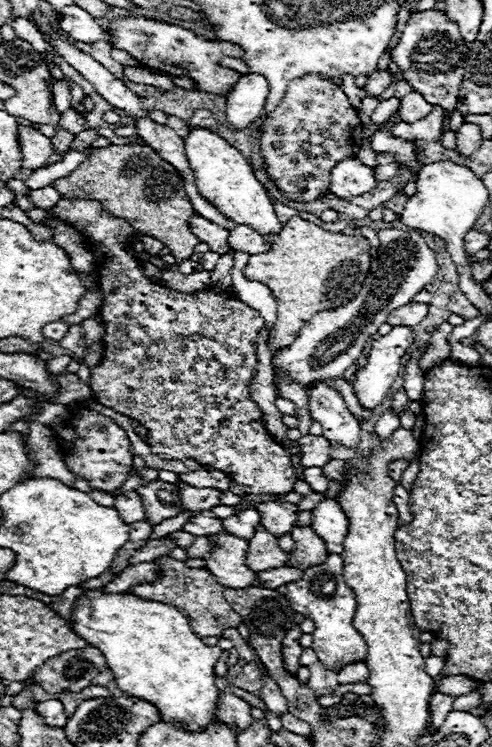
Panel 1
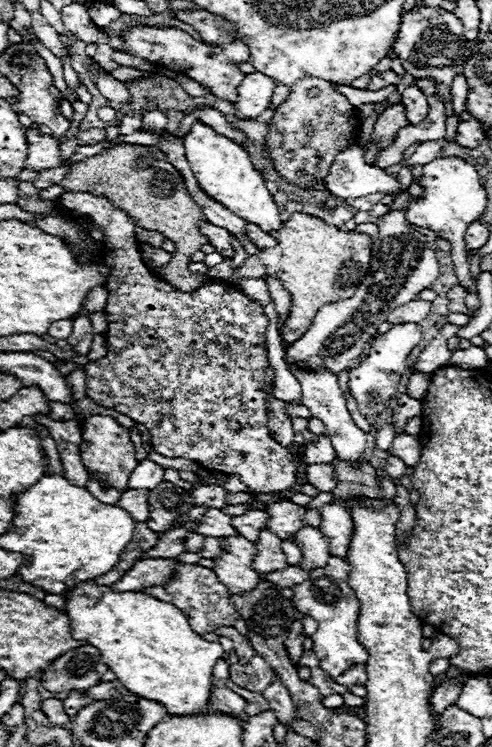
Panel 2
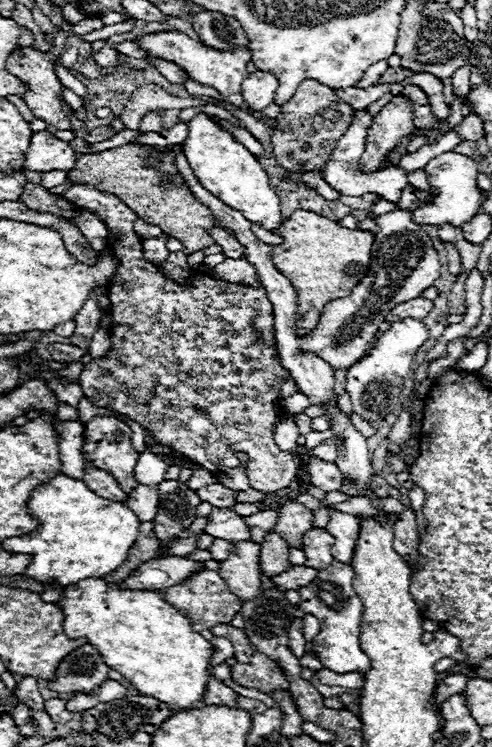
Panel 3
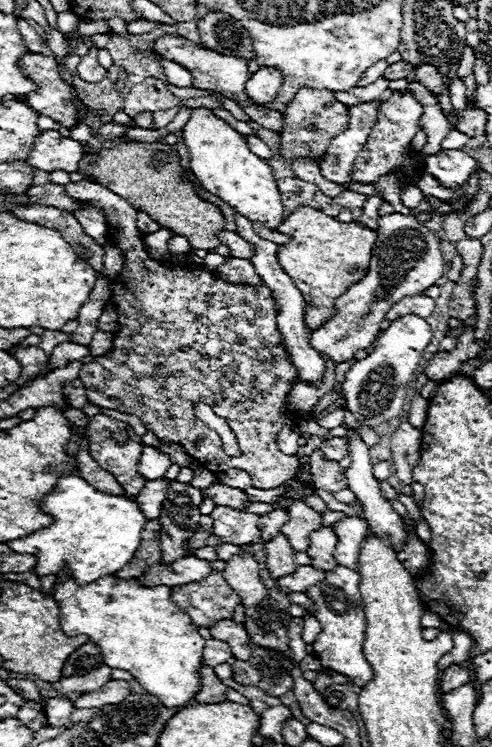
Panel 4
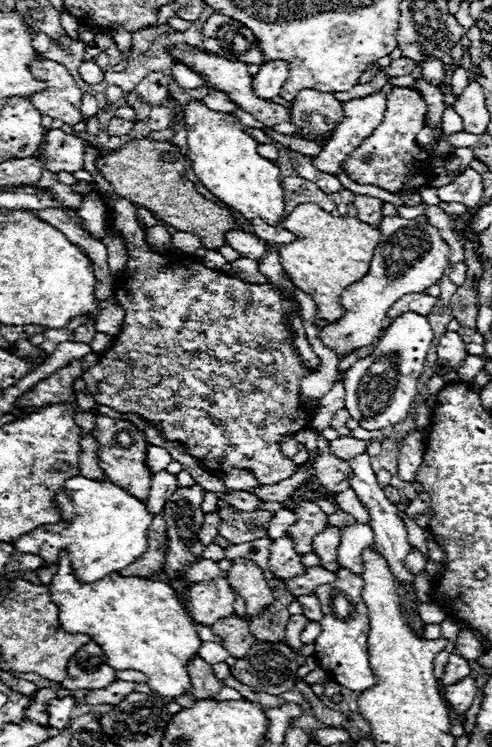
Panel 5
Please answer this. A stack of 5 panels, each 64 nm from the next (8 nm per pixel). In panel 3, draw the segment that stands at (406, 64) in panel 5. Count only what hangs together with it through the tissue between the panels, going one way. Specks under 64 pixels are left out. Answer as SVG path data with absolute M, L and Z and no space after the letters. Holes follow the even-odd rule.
M388 68L382 76L380 76L380 84L394 84L394 82L402 82L406 76L410 76L412 72L408 72L406 68Z

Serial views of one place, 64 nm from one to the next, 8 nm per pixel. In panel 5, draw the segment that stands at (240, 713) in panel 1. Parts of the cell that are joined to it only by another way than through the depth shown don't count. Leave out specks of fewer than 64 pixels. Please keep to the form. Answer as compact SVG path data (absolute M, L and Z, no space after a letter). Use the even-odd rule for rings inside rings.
M194 658L194 662L188 666L188 672L192 676L192 694L196 696L196 700L214 700L214 696L222 688L222 682L214 676L212 666L202 658Z

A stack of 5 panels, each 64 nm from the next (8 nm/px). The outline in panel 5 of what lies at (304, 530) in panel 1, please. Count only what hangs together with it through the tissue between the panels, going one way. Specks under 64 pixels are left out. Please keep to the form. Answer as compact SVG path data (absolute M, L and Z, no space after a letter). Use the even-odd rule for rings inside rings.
M328 526L324 532L316 534L312 542L312 552L320 558L320 566L328 570L336 570L338 564L338 546L340 546L340 528Z

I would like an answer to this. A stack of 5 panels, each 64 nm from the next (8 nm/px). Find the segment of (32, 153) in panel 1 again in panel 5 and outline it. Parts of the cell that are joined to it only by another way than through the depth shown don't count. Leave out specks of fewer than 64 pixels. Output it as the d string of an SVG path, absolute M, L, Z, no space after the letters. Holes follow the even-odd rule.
M48 130L46 132L46 146L42 150L42 154L38 156L40 160L44 160L44 168L48 172L76 172L82 170L84 166L84 140L72 136L72 134L64 134L62 130Z

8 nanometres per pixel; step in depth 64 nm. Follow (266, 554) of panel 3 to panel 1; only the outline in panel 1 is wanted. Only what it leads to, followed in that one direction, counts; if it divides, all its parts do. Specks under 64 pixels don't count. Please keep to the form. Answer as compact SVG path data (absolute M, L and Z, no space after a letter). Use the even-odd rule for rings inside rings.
M258 528L254 536L248 540L248 552L246 552L246 564L254 572L280 568L288 562L288 554L278 546L278 540L274 534L266 532L264 528Z

